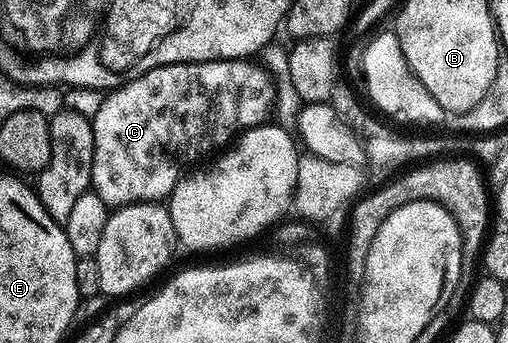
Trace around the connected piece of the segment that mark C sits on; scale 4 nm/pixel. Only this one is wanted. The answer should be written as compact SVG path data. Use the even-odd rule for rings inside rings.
M213 58L206 62L194 62L193 64L158 64L149 67L147 69L149 72L144 72L141 76L136 76L133 80L126 81L121 88L114 89L115 87L113 87L103 97L99 110L90 116L92 133L94 134L94 162L92 163L91 191L96 192L98 198L102 198L102 202L106 202L109 209L112 210L122 208L126 204L151 204L153 202L167 201L168 197L172 195L174 186L179 182L182 173L189 166L195 165L197 163L195 160L203 152L213 151L212 153L215 153L217 150L231 145L234 137L241 130L256 128L259 124L268 124L274 112L277 83L273 79L272 73L268 71L263 63L257 62L257 64L251 64L252 62L248 58Z

